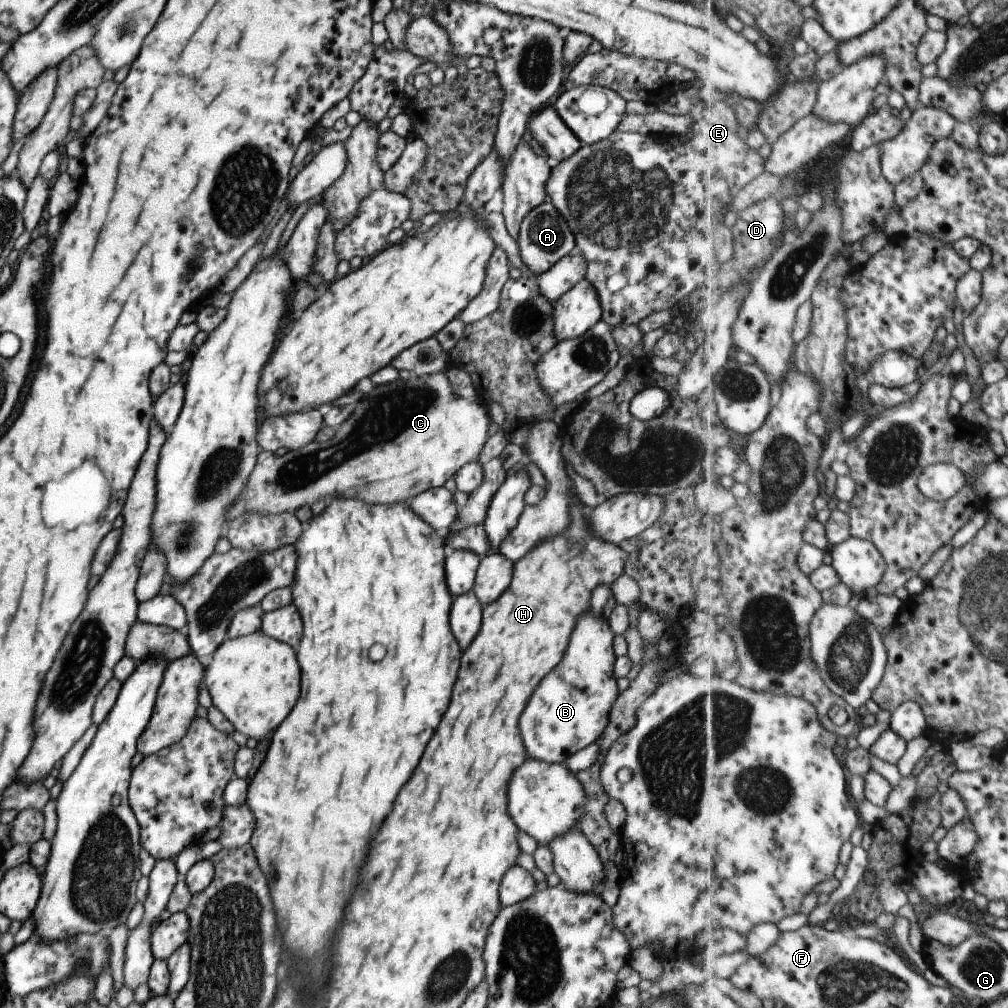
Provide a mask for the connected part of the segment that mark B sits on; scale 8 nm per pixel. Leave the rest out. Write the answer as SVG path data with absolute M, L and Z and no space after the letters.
M591 610L576 620L564 658L548 676L544 676L520 716L520 732L527 757L566 765L570 756L596 743L604 733L611 707L620 694L613 676L613 665L617 660L614 638L609 622Z

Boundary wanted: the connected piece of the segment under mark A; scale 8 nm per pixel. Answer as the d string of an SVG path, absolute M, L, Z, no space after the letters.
M548 200L534 207L523 218L517 243L520 257L532 275L547 272L564 256L576 251L575 238L570 226L566 224L566 219L560 216L560 211L556 210Z

